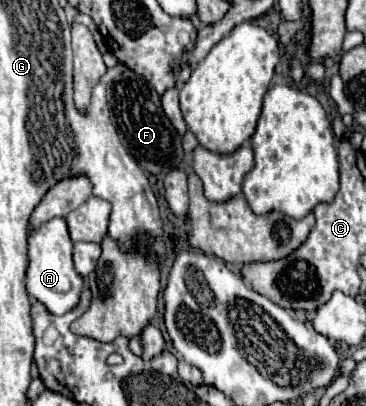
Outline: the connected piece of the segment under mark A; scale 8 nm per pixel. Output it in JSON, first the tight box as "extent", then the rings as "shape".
{"extent":[26,218,82,316],"shape":[[[52,218],[50,222],[32,228],[28,236],[28,270],[26,270],[26,290],[32,298],[40,300],[52,314],[60,316],[74,308],[82,290],[82,276],[72,264],[72,240],[64,218]]]}

